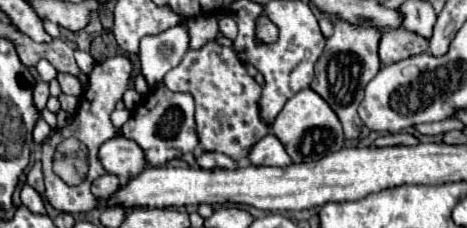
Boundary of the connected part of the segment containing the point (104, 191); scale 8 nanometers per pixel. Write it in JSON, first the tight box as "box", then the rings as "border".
{"box":[91,173,121,199],"border":[[[105,173],[105,175],[101,175],[101,177],[97,177],[97,179],[93,181],[91,193],[93,193],[95,197],[99,197],[99,199],[107,199],[107,197],[111,197],[111,195],[119,189],[119,185],[121,185],[121,181],[119,181],[115,175]]]}

